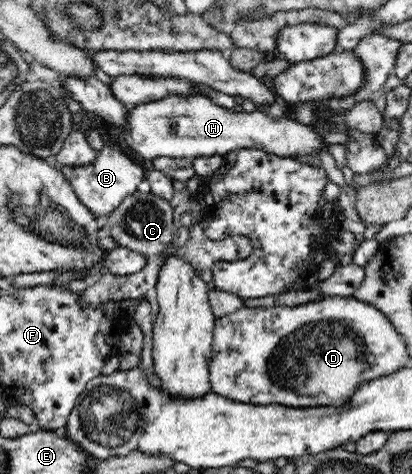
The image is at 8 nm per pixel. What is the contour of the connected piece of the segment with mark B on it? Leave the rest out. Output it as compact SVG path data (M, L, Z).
M102 146L99 154L90 165L61 166L60 170L81 203L86 205L86 208L89 208L90 212L93 212L96 217L108 218L126 196L132 196L136 192L138 182L144 180L142 166L132 162L132 158L128 158L116 146Z

